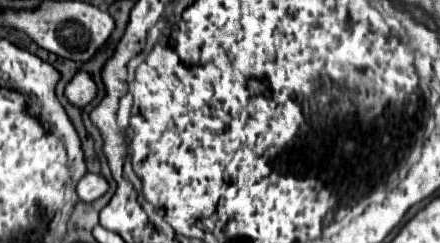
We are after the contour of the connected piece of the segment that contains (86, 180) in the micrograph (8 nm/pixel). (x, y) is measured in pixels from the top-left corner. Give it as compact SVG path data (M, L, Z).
M86 174L80 182L78 182L78 196L82 202L94 202L100 196L104 196L108 192L110 184L106 182L104 176L98 174Z

